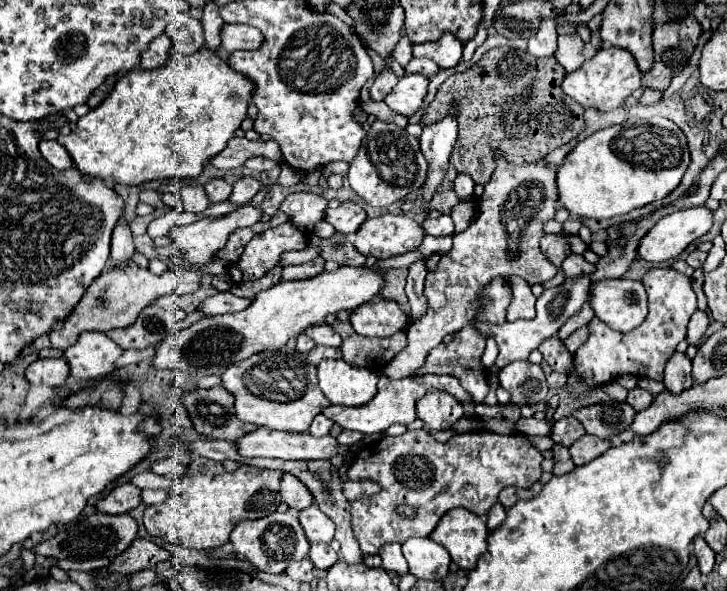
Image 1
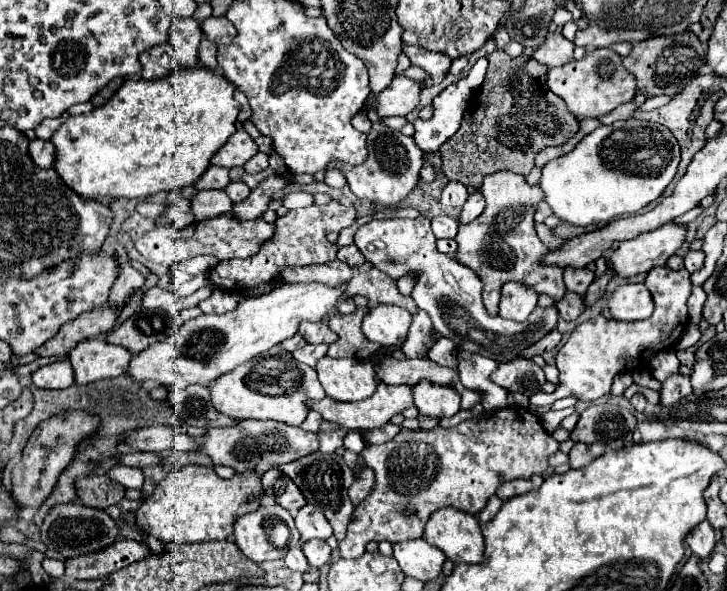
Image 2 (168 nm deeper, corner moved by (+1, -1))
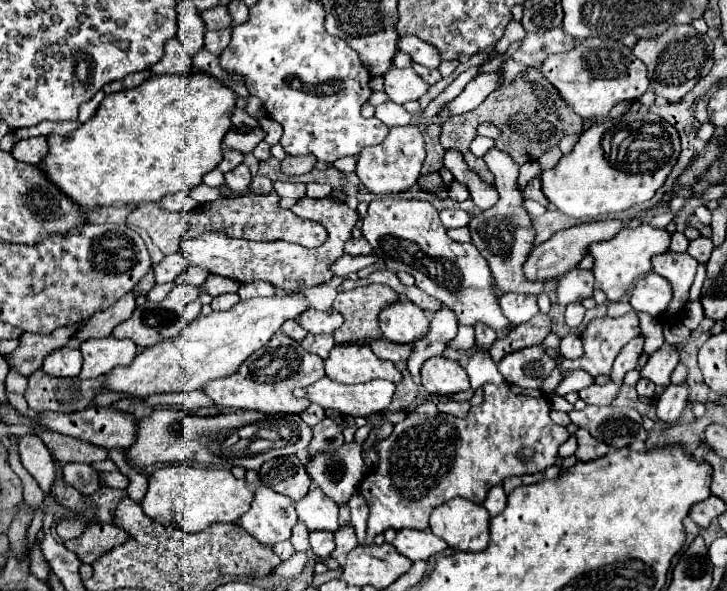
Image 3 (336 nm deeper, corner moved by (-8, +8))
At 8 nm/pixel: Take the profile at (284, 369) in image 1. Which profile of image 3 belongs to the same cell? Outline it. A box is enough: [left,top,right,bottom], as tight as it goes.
[205,332,325,414]

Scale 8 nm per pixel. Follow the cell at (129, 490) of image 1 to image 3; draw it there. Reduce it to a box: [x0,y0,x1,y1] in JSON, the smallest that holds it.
[63,464,101,494]

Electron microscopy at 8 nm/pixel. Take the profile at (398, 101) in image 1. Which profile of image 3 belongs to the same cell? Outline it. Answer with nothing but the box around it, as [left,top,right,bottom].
[385,66,427,104]

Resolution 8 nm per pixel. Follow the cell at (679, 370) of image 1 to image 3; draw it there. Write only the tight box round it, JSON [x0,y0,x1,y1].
[655,384,687,430]

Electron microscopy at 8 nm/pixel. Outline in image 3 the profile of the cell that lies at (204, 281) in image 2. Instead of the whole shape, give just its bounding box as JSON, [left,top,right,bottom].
[146,283,174,302]

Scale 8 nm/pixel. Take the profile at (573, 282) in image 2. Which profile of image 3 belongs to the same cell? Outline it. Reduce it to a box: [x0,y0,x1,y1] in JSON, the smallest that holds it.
[557,268,593,306]

